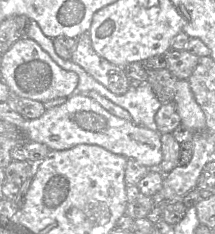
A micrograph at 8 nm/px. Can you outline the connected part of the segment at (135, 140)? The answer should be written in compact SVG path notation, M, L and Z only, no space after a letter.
M85 93L72 94L62 105L46 109L43 115L37 119L26 119L17 127L26 135L27 140L43 143L51 150L66 150L79 144L98 145L115 154L134 159L149 169L158 169L163 160L161 133L156 129L136 125L133 121L119 118L106 109L97 101L85 95Z

